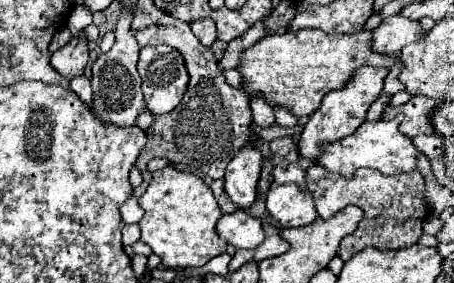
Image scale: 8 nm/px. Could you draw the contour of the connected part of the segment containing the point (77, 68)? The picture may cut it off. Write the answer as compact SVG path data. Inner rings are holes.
M80 33L80 37L72 37L72 41L66 47L52 53L50 63L68 81L72 77L82 75L84 67L88 63L88 47L86 47L84 33Z

